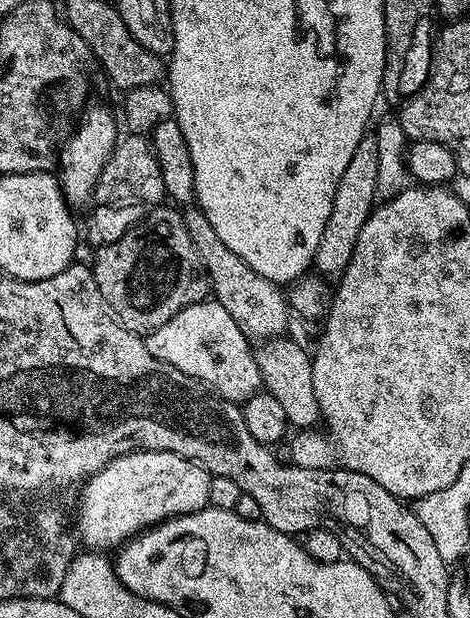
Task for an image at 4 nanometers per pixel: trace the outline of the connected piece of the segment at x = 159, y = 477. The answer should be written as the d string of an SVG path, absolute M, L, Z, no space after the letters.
M143 449L116 457L80 486L81 506L77 513L75 509L76 536L90 550L116 550L162 521L206 508L210 476L202 465L174 453Z

